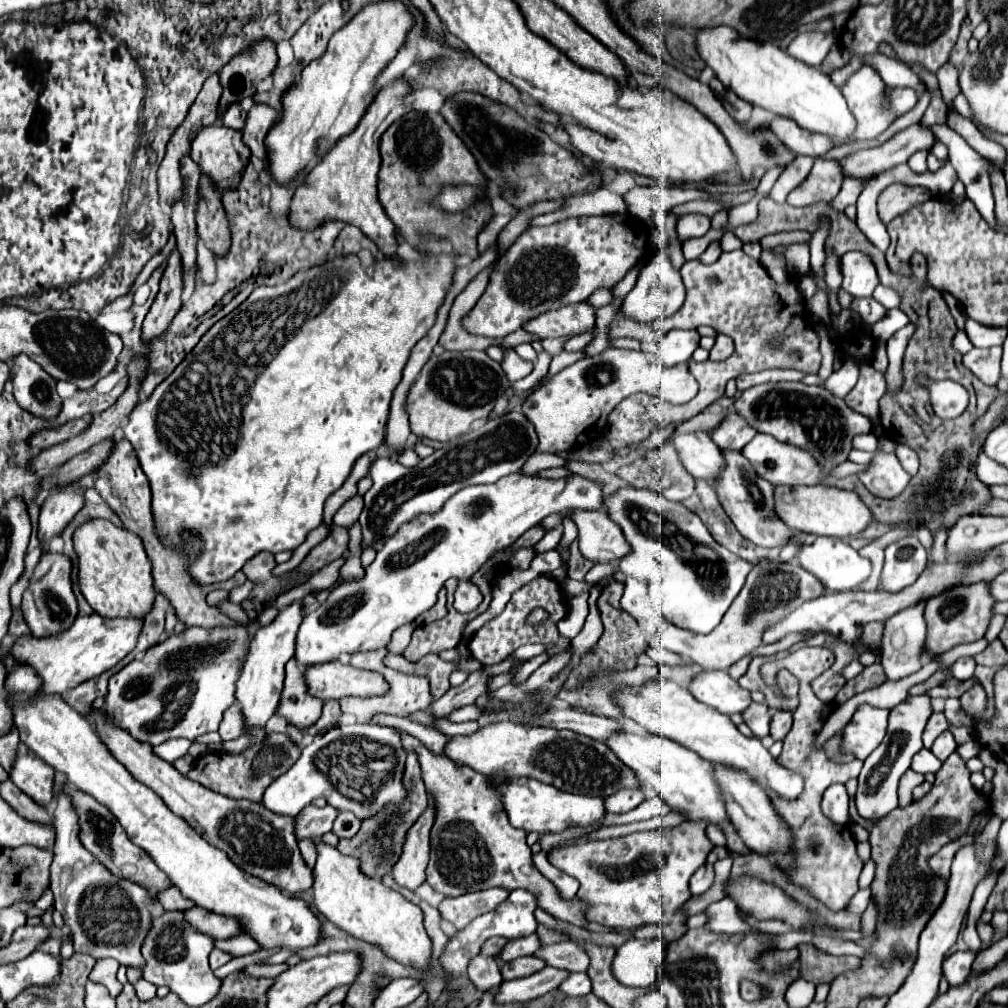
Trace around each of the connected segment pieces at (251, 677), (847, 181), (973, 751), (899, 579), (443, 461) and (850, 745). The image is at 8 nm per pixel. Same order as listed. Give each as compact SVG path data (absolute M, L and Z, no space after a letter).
M294 602L288 608L280 610L278 616L268 626L258 628L258 632L254 634L240 680L236 682L236 700L242 706L248 728L264 726L268 722L268 718L274 716L278 702L280 702L280 692L282 692L282 682L284 682L284 666L294 656L296 632L298 632L298 626L302 620L304 620L304 606L302 606L302 602Z
M844 178L844 184L842 184L842 190L840 194L830 202L830 206L838 212L844 212L846 206L852 206L856 204L856 198L862 190L862 182L860 180L854 180L854 178Z
M966 742L966 744L960 744L956 752L958 752L964 760L970 760L970 758L978 756L978 752L980 752L980 750L982 750L980 742Z
M908 536L892 542L886 548L886 560L882 568L882 586L884 590L896 592L914 584L926 568L926 548L916 536Z
M510 410L502 418L490 418L480 428L454 438L432 456L420 460L414 468L404 468L400 462L386 456L376 458L370 468L374 484L364 494L364 510L360 514L360 548L374 548L378 552L384 546L384 540L400 530L400 524L406 524L420 514L440 510L458 490L474 484L492 484L502 476L518 472L536 450L536 444L538 440L532 422L520 410Z
M868 704L860 706L852 716L852 720L848 722L848 728L842 730L844 750L850 750L854 752L856 758L866 760L884 738L886 726L888 726L888 710L874 708Z

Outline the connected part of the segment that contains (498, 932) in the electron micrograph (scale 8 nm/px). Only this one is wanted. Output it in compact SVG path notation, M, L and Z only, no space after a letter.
M518 888L518 890L512 890L508 894L508 898L492 912L484 914L484 916L478 916L476 920L472 920L464 930L456 932L448 946L446 946L446 952L442 956L442 966L446 968L446 972L450 974L450 978L458 978L460 974L466 972L468 968L468 962L480 952L484 940L492 938L492 936L504 936L508 940L514 940L514 938L520 938L520 936L528 936L536 930L538 922L534 918L534 910L538 908L538 898L536 894L532 894L530 890L526 888Z

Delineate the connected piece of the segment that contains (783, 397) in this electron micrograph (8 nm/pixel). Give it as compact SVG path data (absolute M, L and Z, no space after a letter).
M768 382L744 390L734 402L734 410L744 416L748 426L756 432L772 434L776 440L792 446L800 446L810 452L824 470L820 484L830 484L830 472L848 460L852 438L856 434L870 432L872 424L860 412L848 408L844 398L834 396L822 386L806 386L802 382Z

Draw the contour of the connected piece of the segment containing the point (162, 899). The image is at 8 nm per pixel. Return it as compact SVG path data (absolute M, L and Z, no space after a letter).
M170 886L168 890L160 892L156 896L156 900L164 906L164 910L184 910L188 906L194 906L194 902L192 900L186 900L176 886Z

